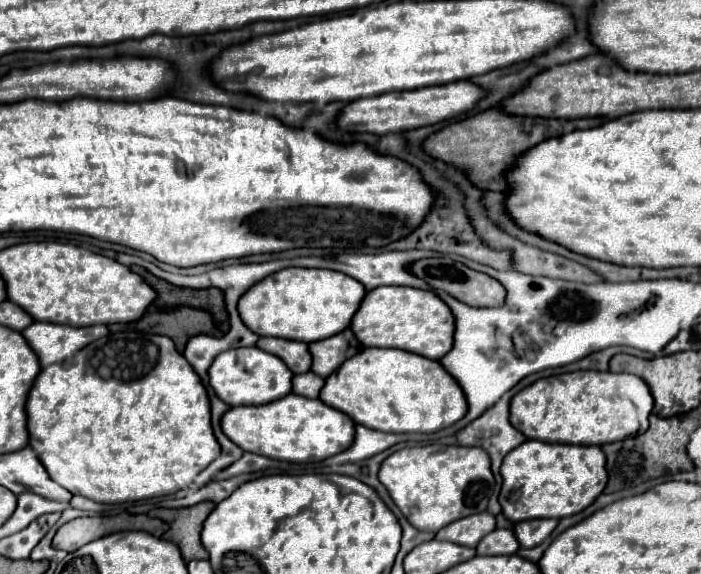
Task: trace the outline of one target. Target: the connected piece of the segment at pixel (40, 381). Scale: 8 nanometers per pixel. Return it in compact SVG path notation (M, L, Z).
M118 332L118 334L110 334L106 338L100 338L100 340L92 342L90 346L82 348L72 360L44 368L38 374L38 378L34 380L28 402L30 402L30 416L28 416L30 418L30 424L28 424L30 448L36 452L42 466L46 462L44 468L48 470L48 474L54 482L58 482L72 494L82 494L94 502L100 502L100 500L136 502L136 500L146 500L146 498L166 496L166 494L174 494L178 490L186 490L186 486L190 486L194 482L194 478L206 466L210 466L210 462L214 462L214 458L218 458L218 440L214 438L214 430L210 424L208 392L206 392L202 380L198 378L198 374L194 374L194 368L176 350L174 342L166 336L140 334L140 332Z

